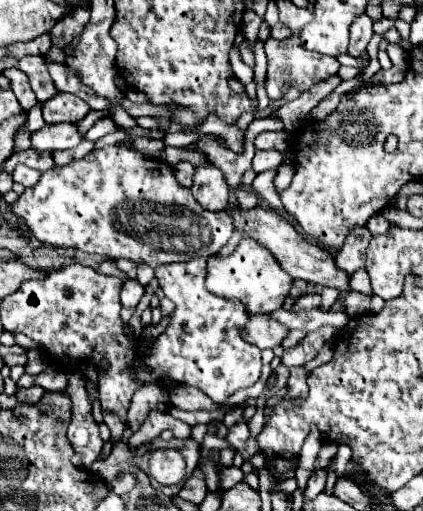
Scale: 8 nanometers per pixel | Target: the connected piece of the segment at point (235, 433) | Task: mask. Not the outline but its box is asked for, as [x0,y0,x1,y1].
[227,422,249,450]

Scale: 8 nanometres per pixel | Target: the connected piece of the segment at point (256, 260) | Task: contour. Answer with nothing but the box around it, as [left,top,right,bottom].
[207,238,293,314]

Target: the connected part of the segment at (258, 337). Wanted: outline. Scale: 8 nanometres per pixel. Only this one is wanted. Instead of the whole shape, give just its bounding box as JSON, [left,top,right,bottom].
[239,316,287,348]

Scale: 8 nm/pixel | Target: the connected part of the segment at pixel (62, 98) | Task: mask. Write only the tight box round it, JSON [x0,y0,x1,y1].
[43,94,89,124]

